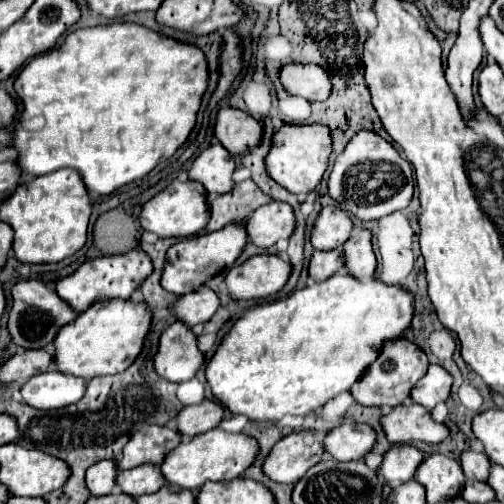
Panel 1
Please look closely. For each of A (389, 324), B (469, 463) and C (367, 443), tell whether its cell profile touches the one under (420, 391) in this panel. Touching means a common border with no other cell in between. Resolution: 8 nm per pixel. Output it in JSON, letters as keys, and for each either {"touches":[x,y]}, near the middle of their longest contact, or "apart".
{"A":"apart","B":"apart","C":"apart"}

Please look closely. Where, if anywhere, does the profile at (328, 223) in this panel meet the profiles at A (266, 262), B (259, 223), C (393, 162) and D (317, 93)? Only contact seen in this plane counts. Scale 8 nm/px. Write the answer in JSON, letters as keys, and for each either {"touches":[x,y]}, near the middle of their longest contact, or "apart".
{"A":"apart","B":"apart","C":{"touches":[344,210]},"D":"apart"}

